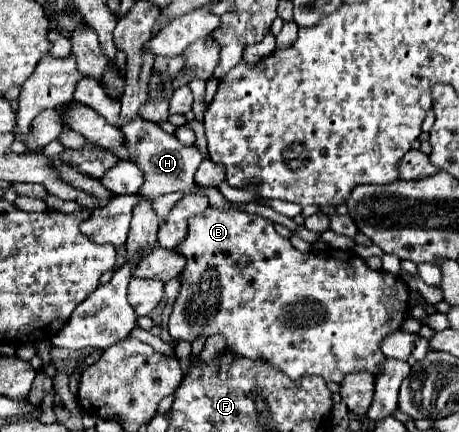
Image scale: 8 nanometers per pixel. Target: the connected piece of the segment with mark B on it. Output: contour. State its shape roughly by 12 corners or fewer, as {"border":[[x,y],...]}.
{"border":[[238,208],[188,218],[168,332],[378,372],[408,286]]}

